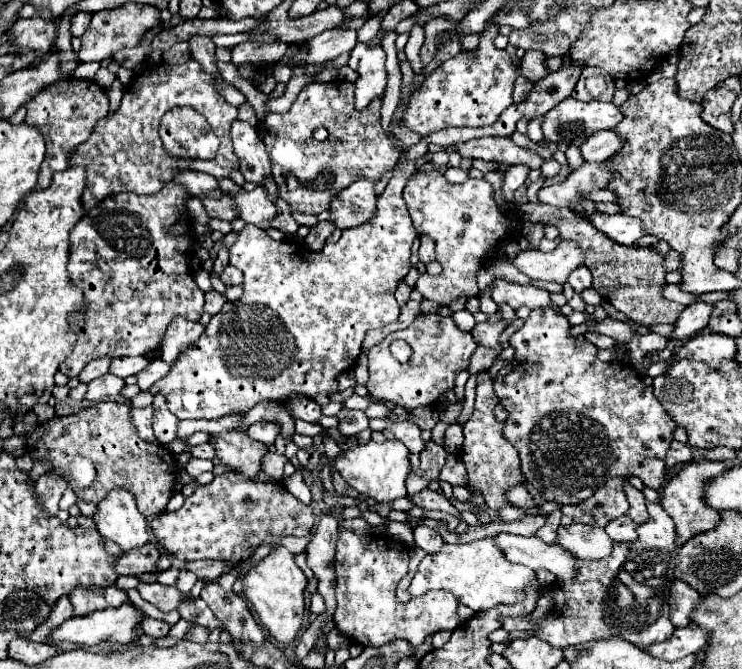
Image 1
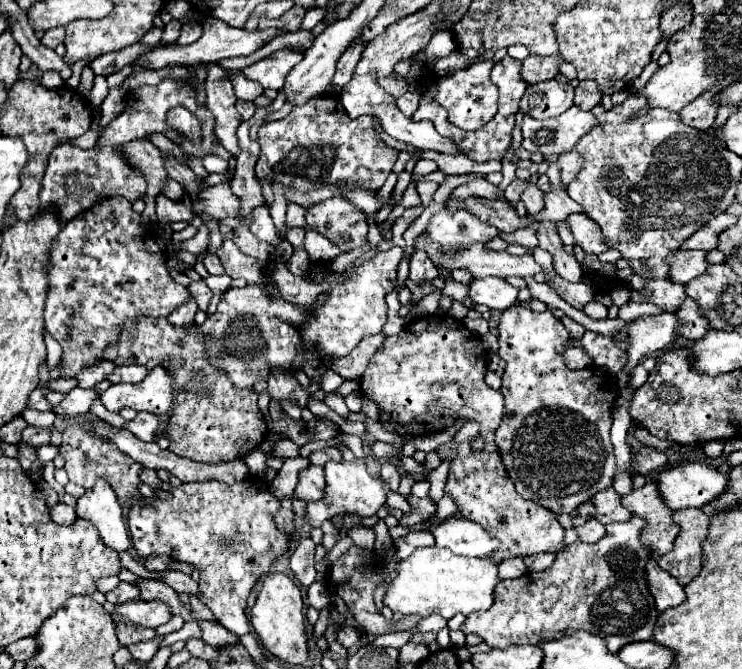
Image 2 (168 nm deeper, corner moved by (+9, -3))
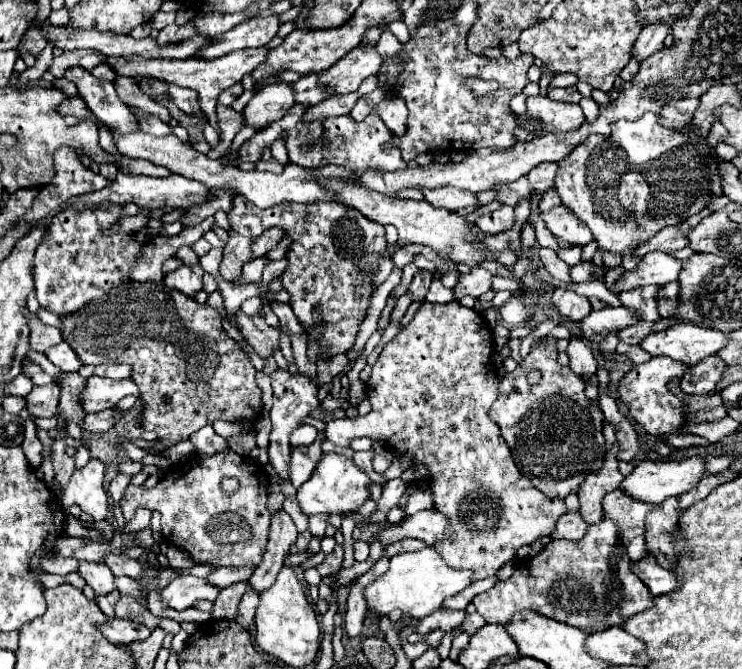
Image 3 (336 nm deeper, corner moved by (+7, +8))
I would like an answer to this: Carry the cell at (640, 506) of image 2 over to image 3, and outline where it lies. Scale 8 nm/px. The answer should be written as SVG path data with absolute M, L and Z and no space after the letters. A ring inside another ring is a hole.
M616 489L606 493L606 499L602 499L602 507L606 513L604 519L618 521L618 537L622 537L622 545L626 545L628 557L632 561L638 561L648 555L644 545L644 517L656 505L636 501Z

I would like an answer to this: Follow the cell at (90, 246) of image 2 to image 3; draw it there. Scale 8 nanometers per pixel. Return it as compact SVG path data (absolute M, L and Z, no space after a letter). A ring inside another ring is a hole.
M118 205L82 211L64 209L52 219L34 259L34 283L40 307L64 317L66 313L78 311L88 301L102 297L112 287L130 281L128 273L144 245L134 241L130 235L102 235L104 229L120 219L120 211L122 207Z

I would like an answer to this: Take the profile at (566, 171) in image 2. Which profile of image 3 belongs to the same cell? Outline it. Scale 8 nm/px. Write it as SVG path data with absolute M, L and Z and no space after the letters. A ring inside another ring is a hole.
M542 163L538 167L534 167L526 177L530 181L530 187L534 193L542 193L548 187L554 185L554 177L558 171L558 163Z

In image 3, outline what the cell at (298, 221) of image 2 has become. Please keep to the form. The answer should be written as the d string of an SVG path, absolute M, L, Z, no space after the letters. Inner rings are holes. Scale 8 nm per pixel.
M268 229L260 239L254 239L254 241L252 241L252 247L250 247L252 259L266 255L272 247L278 245L278 241L282 239L282 235L284 235L282 229Z

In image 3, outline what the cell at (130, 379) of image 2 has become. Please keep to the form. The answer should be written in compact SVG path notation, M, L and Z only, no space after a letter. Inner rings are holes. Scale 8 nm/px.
M116 363L98 365L98 367L94 367L94 375L108 377L108 379L126 379L126 377L130 377L130 367L128 365L116 365Z

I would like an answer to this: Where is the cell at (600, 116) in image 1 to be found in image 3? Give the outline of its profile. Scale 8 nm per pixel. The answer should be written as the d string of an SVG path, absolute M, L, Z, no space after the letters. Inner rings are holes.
M528 97L526 99L526 113L516 115L514 137L518 141L530 141L544 133L560 133L560 131L574 131L582 125L584 113L580 105L558 103L548 97Z

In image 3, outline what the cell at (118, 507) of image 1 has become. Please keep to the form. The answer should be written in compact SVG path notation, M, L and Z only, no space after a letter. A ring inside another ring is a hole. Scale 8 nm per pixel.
M90 459L86 467L74 469L70 481L62 487L60 503L64 507L78 505L84 513L92 515L96 521L110 517L108 495L102 487L104 463Z

